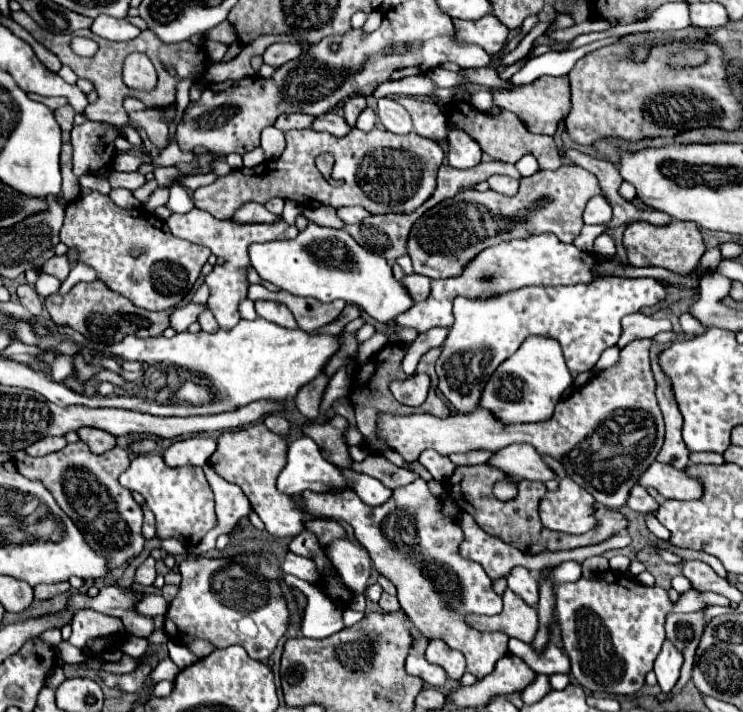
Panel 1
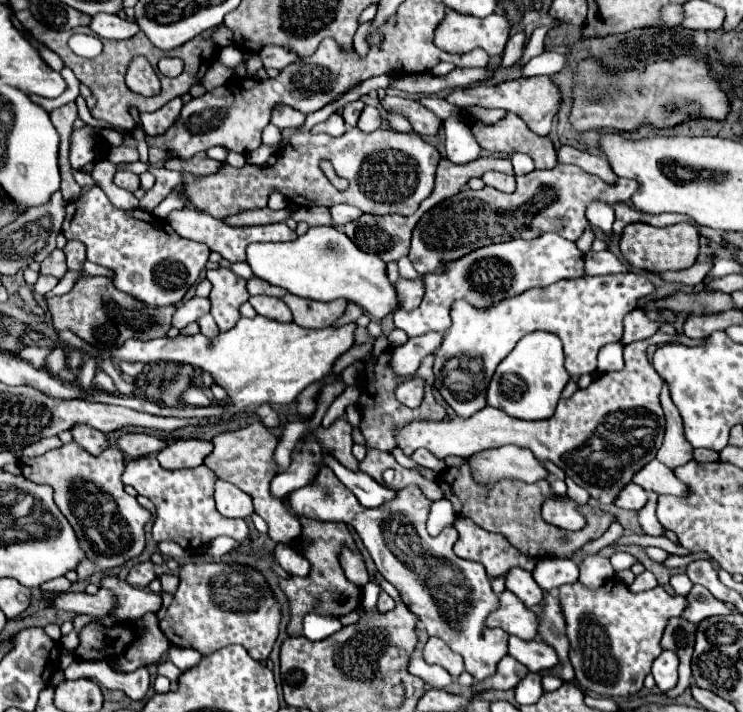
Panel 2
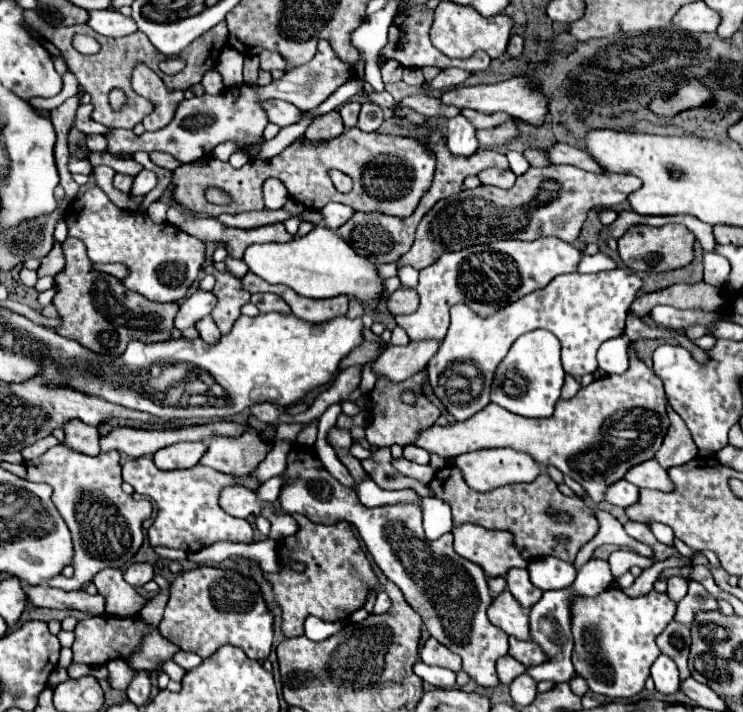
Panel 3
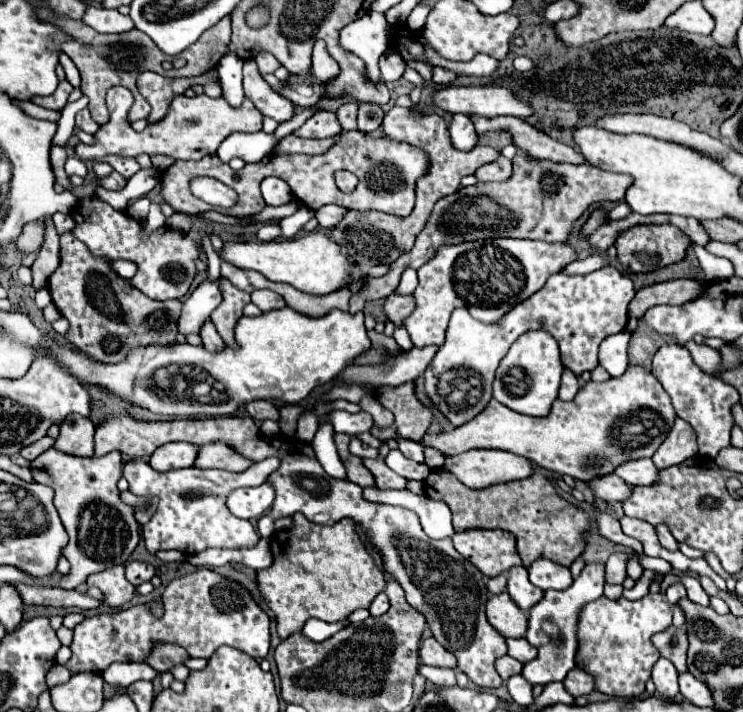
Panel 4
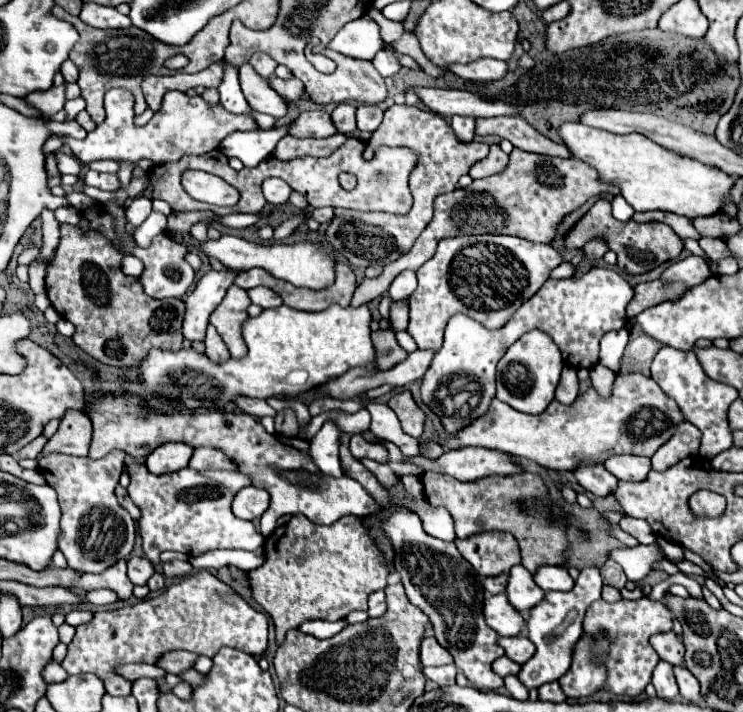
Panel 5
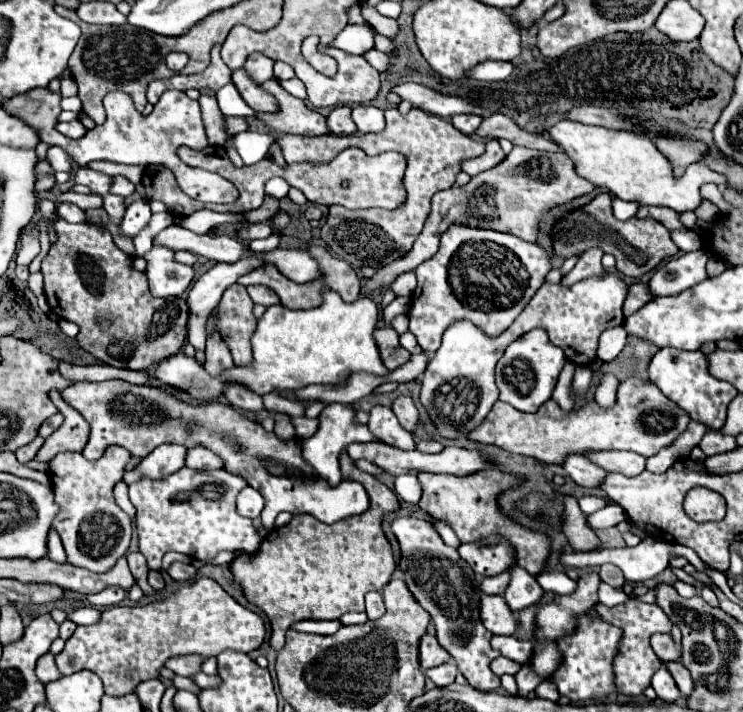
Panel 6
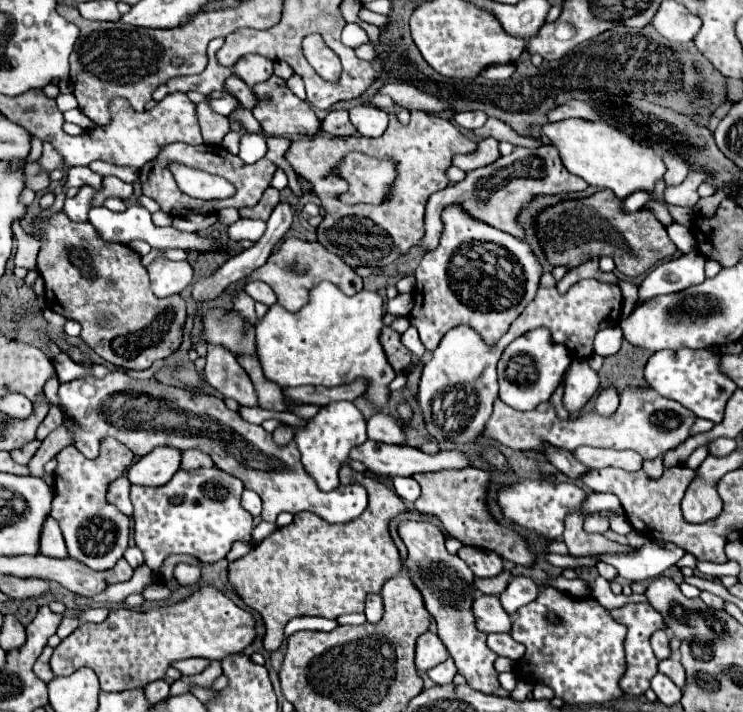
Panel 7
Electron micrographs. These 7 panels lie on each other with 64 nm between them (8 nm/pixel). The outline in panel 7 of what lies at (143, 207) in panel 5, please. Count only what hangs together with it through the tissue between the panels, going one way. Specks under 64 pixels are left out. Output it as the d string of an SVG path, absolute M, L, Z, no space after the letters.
M138 204L130 206L128 210L124 212L112 212L104 206L96 206L90 210L88 214L88 220L90 224L98 230L98 236L112 244L112 242L118 242L118 244L130 244L134 240L144 240L148 242L152 248L182 248L182 250L196 250L196 252L208 252L208 250L214 250L214 248L220 248L220 244L216 242L210 242L210 238L206 236L200 236L200 234L190 234L190 232L180 232L172 226L168 228L160 228L156 226L152 220L150 220L150 212Z

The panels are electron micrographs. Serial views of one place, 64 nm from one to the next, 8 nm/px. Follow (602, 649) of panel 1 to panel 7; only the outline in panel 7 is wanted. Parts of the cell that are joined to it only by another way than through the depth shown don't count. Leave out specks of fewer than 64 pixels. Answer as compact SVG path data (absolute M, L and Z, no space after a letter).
M636 602L636 604L626 604L622 608L616 608L612 610L612 616L626 624L628 628L628 634L626 634L626 640L624 640L624 648L626 648L626 672L620 680L620 686L626 694L630 696L640 696L644 694L648 688L650 688L650 680L654 678L654 674L658 672L658 658L654 656L652 648L650 648L650 636L652 632L664 628L664 622L662 622L662 616L648 604L648 602Z

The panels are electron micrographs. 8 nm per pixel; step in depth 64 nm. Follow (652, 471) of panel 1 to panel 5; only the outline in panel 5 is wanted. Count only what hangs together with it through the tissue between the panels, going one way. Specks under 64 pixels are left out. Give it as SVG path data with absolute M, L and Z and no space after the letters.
M616 454L604 460L604 468L610 470L616 478L638 482L650 472L650 458L634 454Z

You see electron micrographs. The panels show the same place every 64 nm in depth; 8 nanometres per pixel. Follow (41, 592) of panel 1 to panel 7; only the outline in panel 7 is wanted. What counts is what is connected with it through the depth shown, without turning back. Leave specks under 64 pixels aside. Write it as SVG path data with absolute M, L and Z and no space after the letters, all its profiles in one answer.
M104 438L96 460L84 458L74 446L66 446L56 460L58 466L54 472L54 500L50 514L60 522L68 554L88 568L108 570L122 558L128 546L130 520L116 506L106 502L106 486L130 468L134 454L122 442Z

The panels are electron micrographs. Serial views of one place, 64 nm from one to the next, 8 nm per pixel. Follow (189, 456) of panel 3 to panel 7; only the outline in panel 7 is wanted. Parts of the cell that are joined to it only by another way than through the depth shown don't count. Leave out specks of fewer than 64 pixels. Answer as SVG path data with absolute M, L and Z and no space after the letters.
M156 448L142 456L128 470L128 480L138 486L164 486L180 468L180 450L176 448Z

